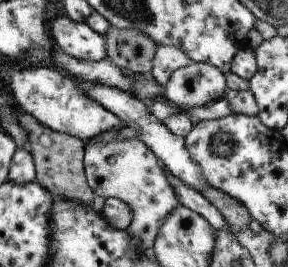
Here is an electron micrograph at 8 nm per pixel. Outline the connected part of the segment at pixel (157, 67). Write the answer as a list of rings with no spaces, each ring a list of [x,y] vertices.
[[[159,45],[152,60],[151,76],[165,86],[171,75],[193,61],[177,45]]]

